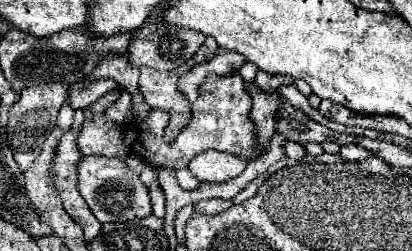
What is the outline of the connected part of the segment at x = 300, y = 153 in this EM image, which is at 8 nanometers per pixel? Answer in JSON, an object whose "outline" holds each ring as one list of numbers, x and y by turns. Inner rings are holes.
{"outline":[[285,143,283,145,283,151,285,151,285,155,289,157,289,159,293,159,293,161,299,161,299,159,303,159,305,157,305,149,303,149,303,145,299,145,299,143]]}

